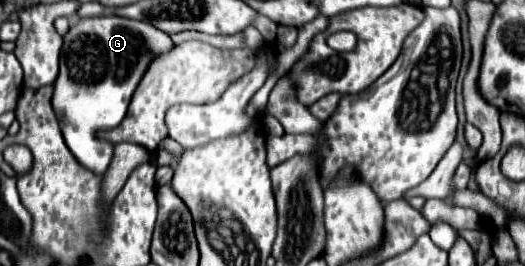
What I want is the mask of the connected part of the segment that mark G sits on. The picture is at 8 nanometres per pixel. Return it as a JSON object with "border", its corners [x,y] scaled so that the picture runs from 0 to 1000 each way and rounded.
{"border":[[[229,60],[156,68],[130,113],[114,195],[114,278],[103,308],[99,406],[126,549],[160,632],[179,654],[202,647],[217,549],[187,526],[183,496],[221,481],[232,459],[251,346],[286,226],[328,173],[316,120],[301,120],[301,105],[290,105],[282,83]]]}

